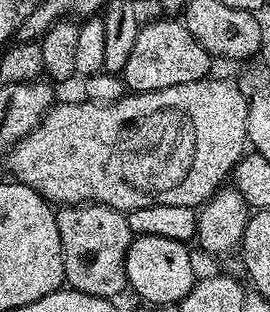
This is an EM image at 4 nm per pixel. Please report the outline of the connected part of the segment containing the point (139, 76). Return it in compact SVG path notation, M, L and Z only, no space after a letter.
M183 19L152 20L143 25L134 41L134 50L126 61L122 73L124 87L129 93L166 90L170 86L182 86L186 82L198 82L209 75L214 65L213 57L198 46L194 34L186 30Z

